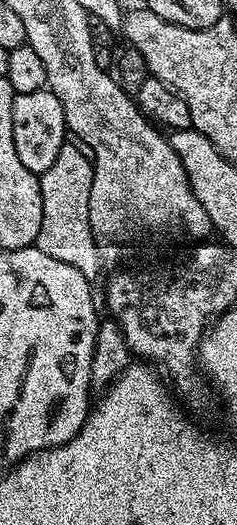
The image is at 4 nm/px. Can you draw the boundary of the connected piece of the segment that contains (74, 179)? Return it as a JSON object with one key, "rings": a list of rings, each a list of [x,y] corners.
{"rings":[[[67,141],[56,156],[56,161],[52,161],[50,168],[40,177],[42,224],[36,244],[40,253],[56,257],[56,261],[64,261],[64,265],[72,265],[72,269],[80,269],[80,273],[84,273],[84,277],[91,281],[97,280],[103,263],[88,221],[88,197],[92,193],[93,180],[91,156],[81,146]]]}

